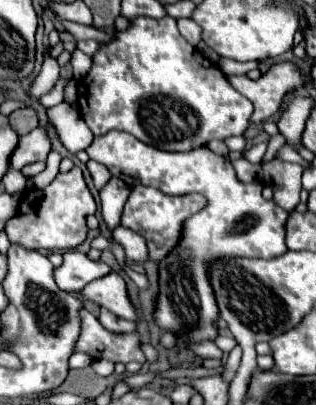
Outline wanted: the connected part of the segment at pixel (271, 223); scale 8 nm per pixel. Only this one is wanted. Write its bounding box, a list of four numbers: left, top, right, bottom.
[87,130,289,344]

